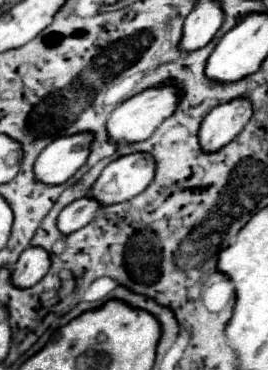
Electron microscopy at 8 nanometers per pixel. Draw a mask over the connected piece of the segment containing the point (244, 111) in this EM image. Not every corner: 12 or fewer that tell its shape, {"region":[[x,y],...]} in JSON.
{"region":[[251,103],[217,105],[199,127],[203,153],[237,139],[251,119]]}

